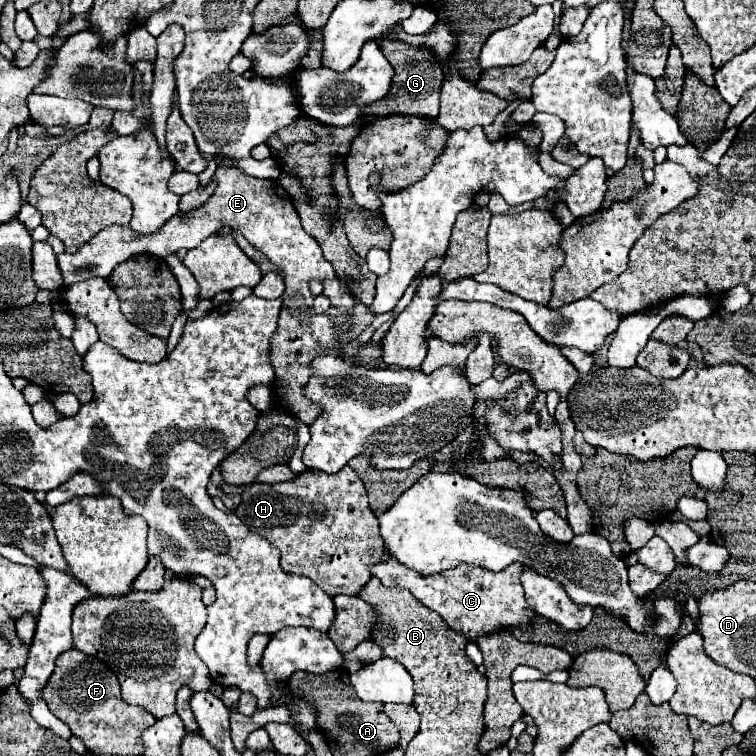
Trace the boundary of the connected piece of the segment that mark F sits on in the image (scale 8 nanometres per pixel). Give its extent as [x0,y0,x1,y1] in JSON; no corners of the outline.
[42,649,154,755]

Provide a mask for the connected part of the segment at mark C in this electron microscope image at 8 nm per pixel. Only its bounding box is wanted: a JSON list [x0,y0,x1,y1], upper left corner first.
[370,553,534,641]

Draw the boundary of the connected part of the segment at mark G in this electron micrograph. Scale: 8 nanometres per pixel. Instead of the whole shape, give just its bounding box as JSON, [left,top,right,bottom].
[362,39,444,121]

